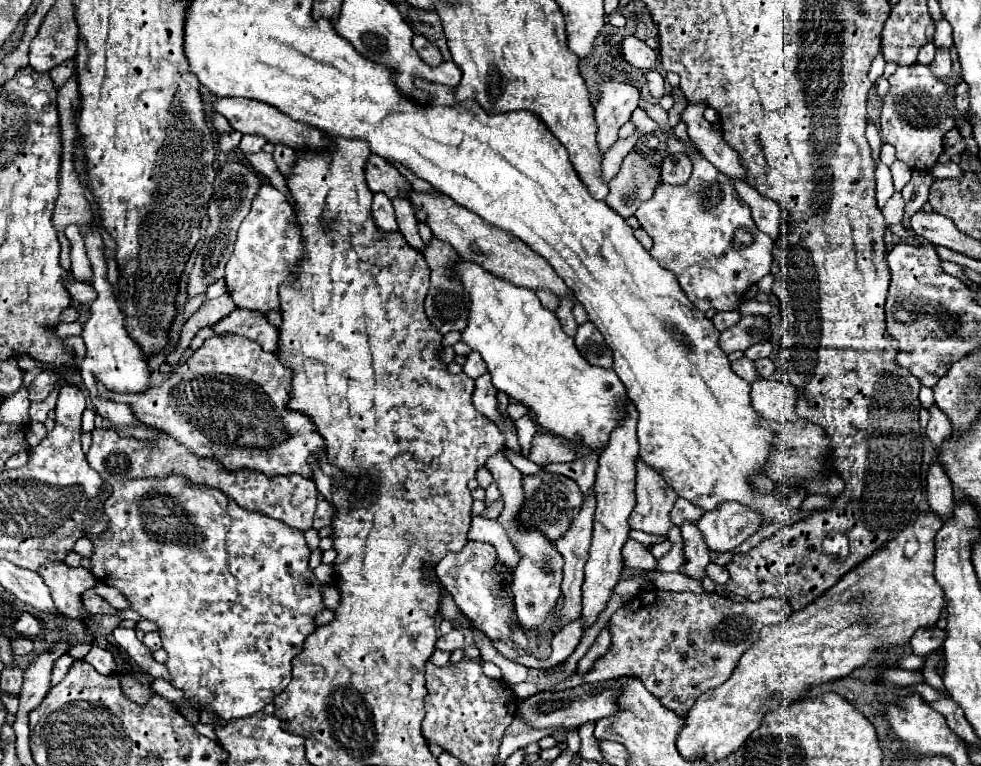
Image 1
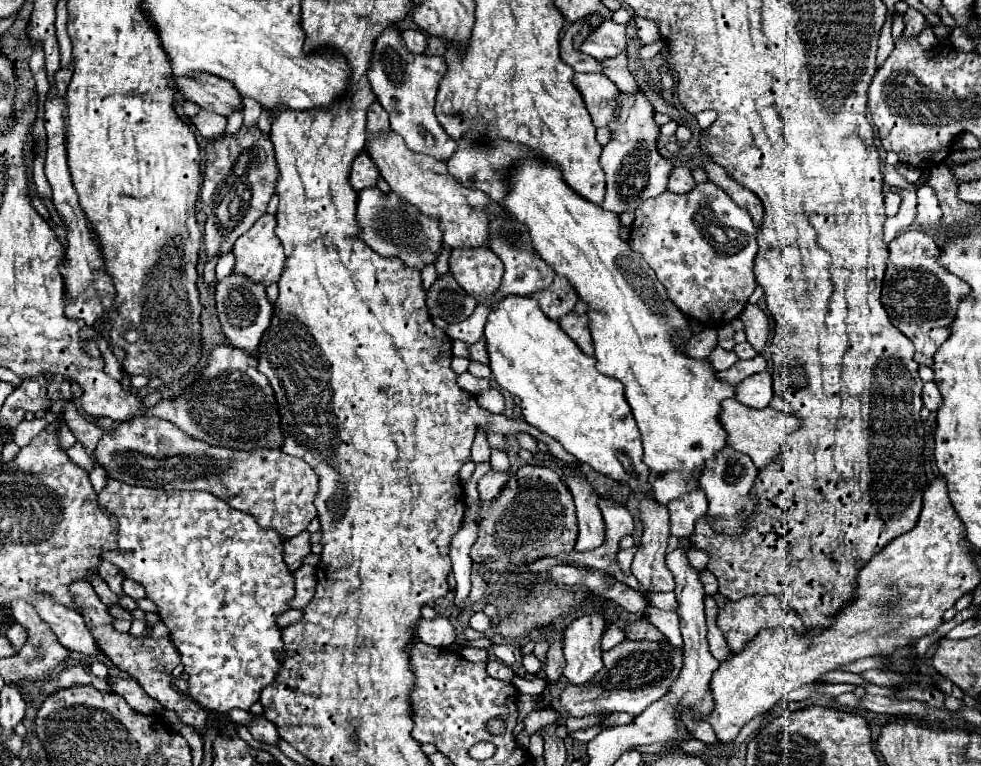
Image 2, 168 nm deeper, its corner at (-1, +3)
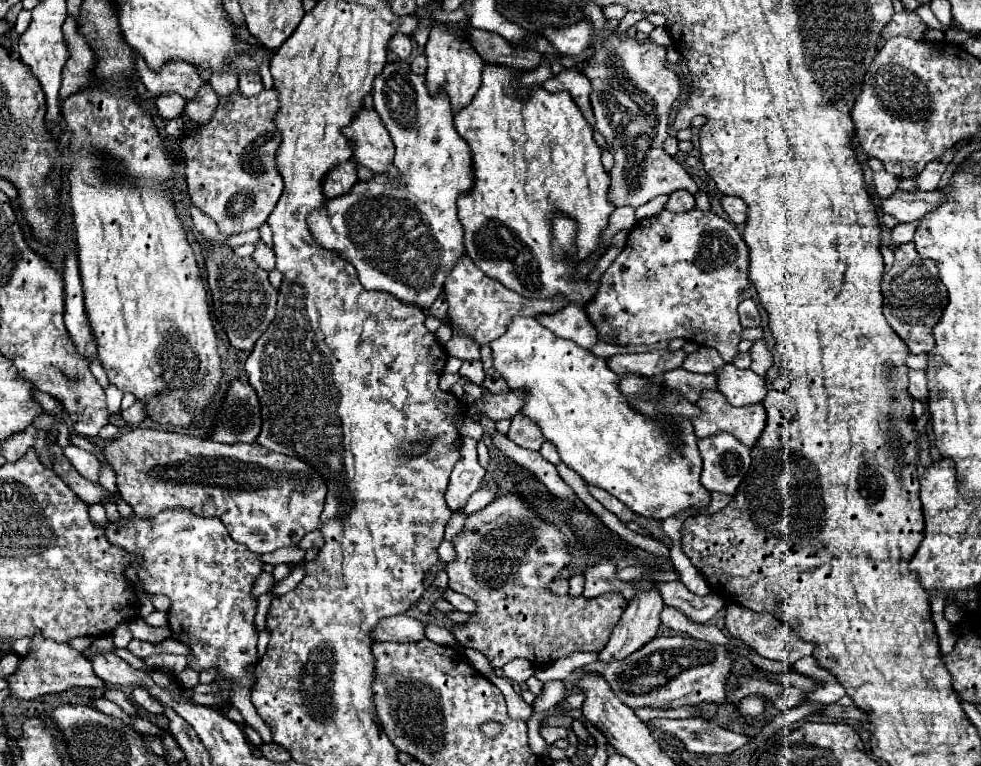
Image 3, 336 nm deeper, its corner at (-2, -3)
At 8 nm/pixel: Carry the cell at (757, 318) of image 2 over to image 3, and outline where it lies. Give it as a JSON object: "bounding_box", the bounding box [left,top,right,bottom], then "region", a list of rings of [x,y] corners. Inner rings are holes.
{"bounding_box":[751,341,773,379],"region":[[[755,341],[753,347],[751,347],[751,357],[753,357],[753,363],[751,363],[751,369],[761,375],[765,379],[767,375],[767,369],[773,365],[773,355],[769,353],[767,345],[763,341]]]}

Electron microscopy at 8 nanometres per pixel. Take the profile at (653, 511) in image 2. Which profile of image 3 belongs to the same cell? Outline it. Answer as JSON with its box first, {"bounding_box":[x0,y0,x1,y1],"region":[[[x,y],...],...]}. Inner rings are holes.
{"bounding_box":[599,579,663,663],"region":[[[641,579],[641,581],[633,581],[633,585],[639,589],[639,593],[635,595],[633,601],[629,601],[623,617],[619,619],[619,623],[615,625],[607,647],[603,647],[603,651],[599,651],[599,661],[609,663],[615,659],[625,659],[627,655],[631,655],[633,651],[639,651],[639,647],[643,647],[647,641],[651,641],[657,635],[657,627],[659,627],[659,613],[663,609],[663,599],[661,595],[655,591],[655,583]]]}

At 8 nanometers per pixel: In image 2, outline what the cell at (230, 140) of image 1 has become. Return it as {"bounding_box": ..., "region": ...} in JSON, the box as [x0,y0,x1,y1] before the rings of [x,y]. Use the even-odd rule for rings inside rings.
{"bounding_box":[190,111,226,139],"region":[[[202,111],[202,113],[196,115],[196,117],[190,117],[190,123],[198,129],[198,133],[200,133],[204,139],[222,137],[224,131],[226,131],[226,119],[220,117],[220,115],[208,113],[208,111]]]}

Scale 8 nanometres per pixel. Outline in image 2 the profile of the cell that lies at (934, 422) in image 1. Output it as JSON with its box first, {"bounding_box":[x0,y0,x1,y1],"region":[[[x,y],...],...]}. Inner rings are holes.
{"bounding_box":[922,383,942,413],"region":[[[926,383],[922,389],[922,399],[924,399],[924,407],[932,413],[936,413],[942,407],[942,395],[938,391],[938,387],[934,383]]]}

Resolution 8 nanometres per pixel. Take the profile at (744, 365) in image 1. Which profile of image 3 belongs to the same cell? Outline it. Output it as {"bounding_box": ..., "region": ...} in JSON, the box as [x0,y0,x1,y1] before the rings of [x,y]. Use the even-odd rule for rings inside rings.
{"bounding_box":[683,347,725,373],"region":[[[699,347],[683,361],[683,369],[691,373],[713,373],[721,365],[725,365],[725,361],[715,349],[709,349],[709,347]]]}

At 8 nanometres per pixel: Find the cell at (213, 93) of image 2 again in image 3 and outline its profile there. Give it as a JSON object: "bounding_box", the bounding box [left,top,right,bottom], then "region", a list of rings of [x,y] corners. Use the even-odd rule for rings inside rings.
{"bounding_box":[135,55,205,99],"region":[[[135,55],[135,73],[139,75],[141,83],[151,91],[153,95],[165,95],[165,93],[179,93],[183,99],[193,99],[197,89],[205,85],[195,67],[189,63],[183,63],[181,59],[175,59],[175,63],[167,63],[163,71],[151,71],[145,61]]]}

